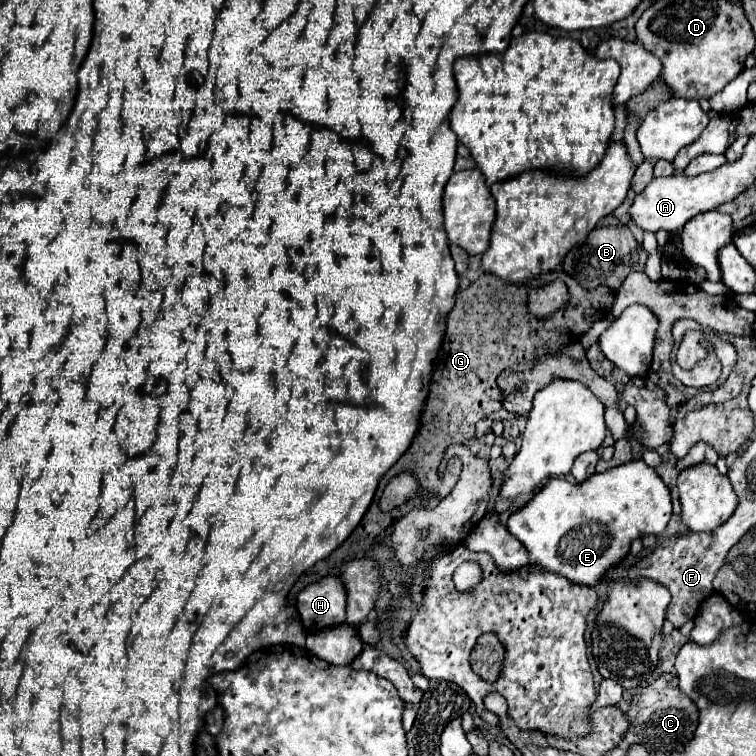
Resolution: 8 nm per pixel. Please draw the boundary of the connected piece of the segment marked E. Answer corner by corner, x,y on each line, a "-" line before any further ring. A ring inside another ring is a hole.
632,460
602,474
592,474
580,484
572,484
566,478
550,480
522,510
510,516
508,530
524,544
530,562
542,566
544,570
556,572
570,582
596,586
608,578
608,572
622,564
630,554
630,546
636,538
648,534
662,534
672,516
670,490
662,478
644,460

